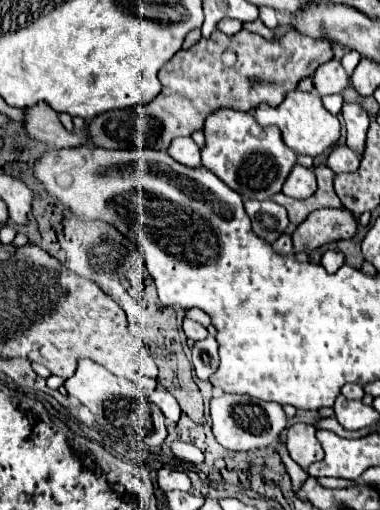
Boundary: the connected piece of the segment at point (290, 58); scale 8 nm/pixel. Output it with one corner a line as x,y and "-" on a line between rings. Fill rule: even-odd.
213,30
209,38
201,38
197,44
193,44
187,50
179,50
161,70
159,80
163,84
163,90
157,98
153,98
149,104
127,108
127,110
111,110
105,114
99,114
97,118
87,122
87,144
101,146
101,148
157,148
167,150
169,142
177,136
191,136
193,130
203,128
203,120
209,112
217,108
235,108
235,110
253,110
261,102
267,102
271,106
281,104
281,100
297,88
297,82
301,78
311,76
315,68
323,62
333,58
331,44
327,40
315,40
305,34
299,34
297,30
289,30
285,36
275,40
265,40
253,32
241,30
235,36
227,36
221,30
-
231,48
237,54
235,66
225,66
221,62
223,50

